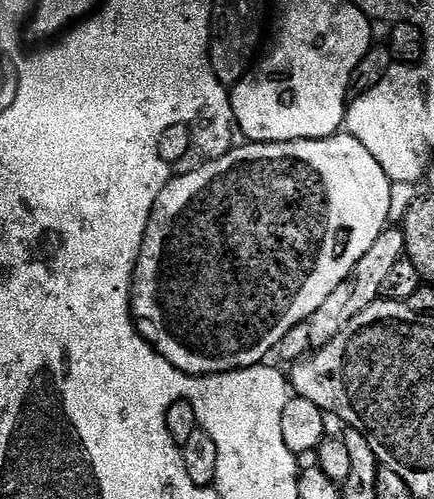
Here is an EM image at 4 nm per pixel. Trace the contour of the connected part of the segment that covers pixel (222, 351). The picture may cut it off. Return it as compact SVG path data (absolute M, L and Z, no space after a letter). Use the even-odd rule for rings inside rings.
M346 132L337 133L331 138L298 138L295 142L247 142L246 144L239 144L225 156L204 161L203 165L198 166L193 172L188 174L180 173L178 176L172 177L171 181L165 184L161 196L157 196L157 204L149 216L147 235L135 265L133 313L140 334L143 335L146 342L155 347L155 351L158 354L165 360L169 360L169 364L173 364L178 370L186 374L194 374L196 376L229 374L233 370L244 370L250 366L260 365L266 359L263 357L266 354L270 355L274 351L275 346L281 344L281 340L285 340L285 332L289 332L289 328L297 328L297 324L308 321L311 314L317 312L317 308L321 308L321 304L325 304L325 300L329 300L329 296L333 296L333 292L337 292L337 288L351 275L353 268L361 260L361 256L365 256L365 252L369 252L369 248L373 248L377 236L381 236L384 230L388 229L389 222L387 222L387 217L391 214L391 190L393 190L393 184L385 176L381 164L377 164L377 160L373 160L373 156L369 156L369 148L365 148L365 144L361 144L361 140L357 140L353 135Z

